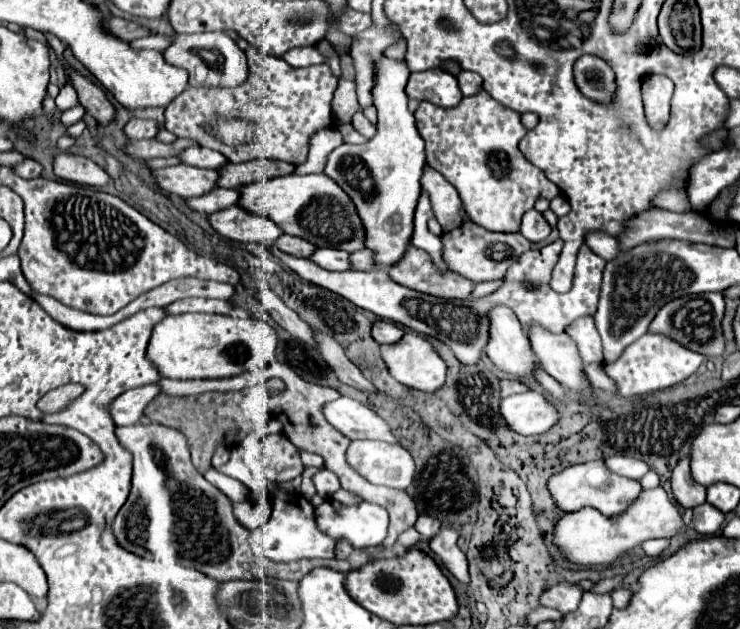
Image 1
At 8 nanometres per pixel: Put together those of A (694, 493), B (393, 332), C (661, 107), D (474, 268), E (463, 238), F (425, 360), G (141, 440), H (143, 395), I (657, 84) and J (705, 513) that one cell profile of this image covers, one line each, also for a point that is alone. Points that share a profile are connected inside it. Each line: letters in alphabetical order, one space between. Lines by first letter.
A
B
C I
D E
F
G
H
J

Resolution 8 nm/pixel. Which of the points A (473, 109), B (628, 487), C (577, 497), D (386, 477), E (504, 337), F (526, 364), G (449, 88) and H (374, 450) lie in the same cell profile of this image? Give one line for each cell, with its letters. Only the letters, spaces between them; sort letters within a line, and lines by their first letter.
A
B C
D H
E F
G

